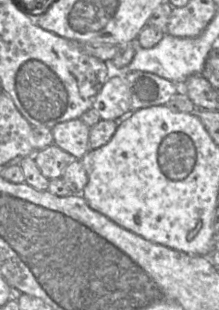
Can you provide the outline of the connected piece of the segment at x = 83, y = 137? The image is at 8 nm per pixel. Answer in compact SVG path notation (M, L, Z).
M80 118L65 121L52 129L53 144L81 160L89 151L90 127Z

